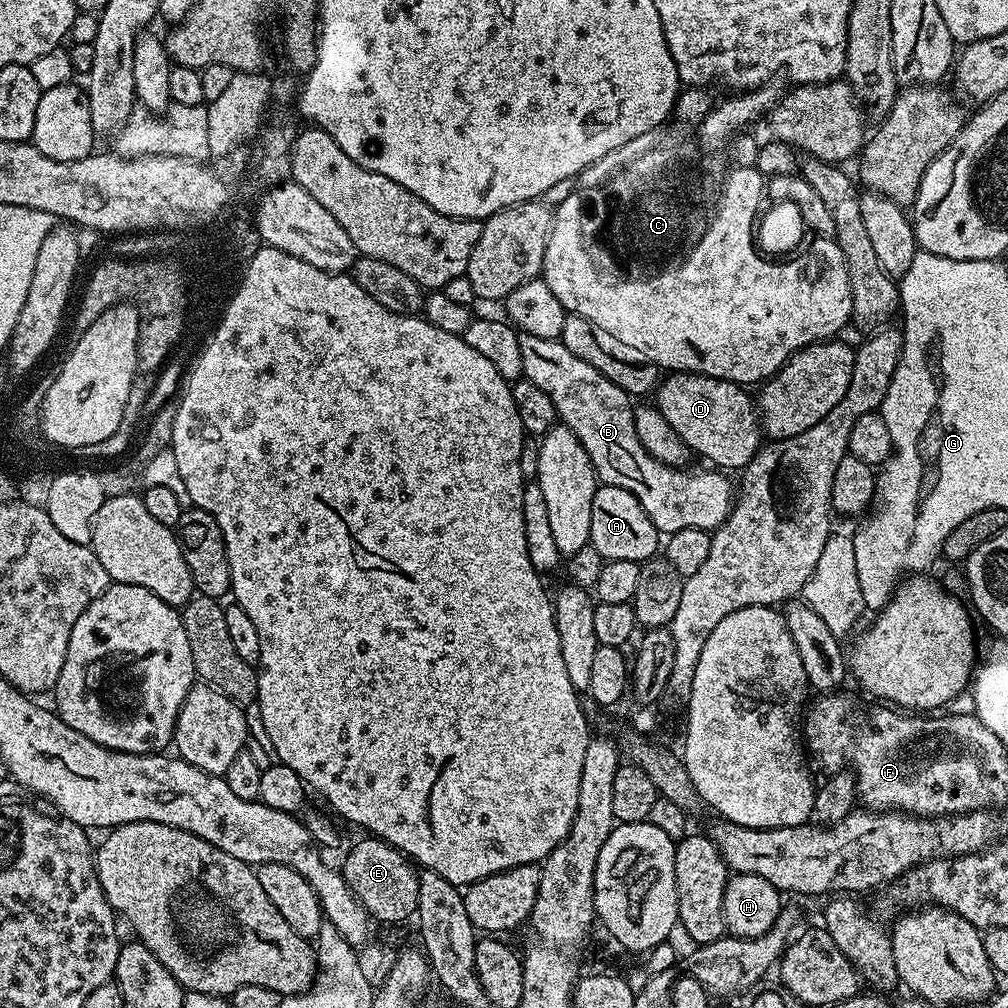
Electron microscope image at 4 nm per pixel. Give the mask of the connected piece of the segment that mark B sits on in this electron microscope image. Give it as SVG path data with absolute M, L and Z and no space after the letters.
M520 332L518 347L522 350L523 379L534 382L554 402L559 423L572 431L590 454L599 483L630 490L662 534L691 528L712 532L732 513L733 481L731 484L720 470L671 468L652 457L638 442L633 401L606 374L594 370L590 362L582 362L578 354L570 354L560 339L534 338L534 334Z

